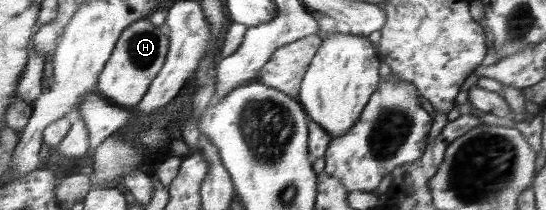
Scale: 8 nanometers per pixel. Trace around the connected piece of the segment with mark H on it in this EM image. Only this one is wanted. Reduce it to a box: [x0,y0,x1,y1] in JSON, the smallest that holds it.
[95,16,168,108]

